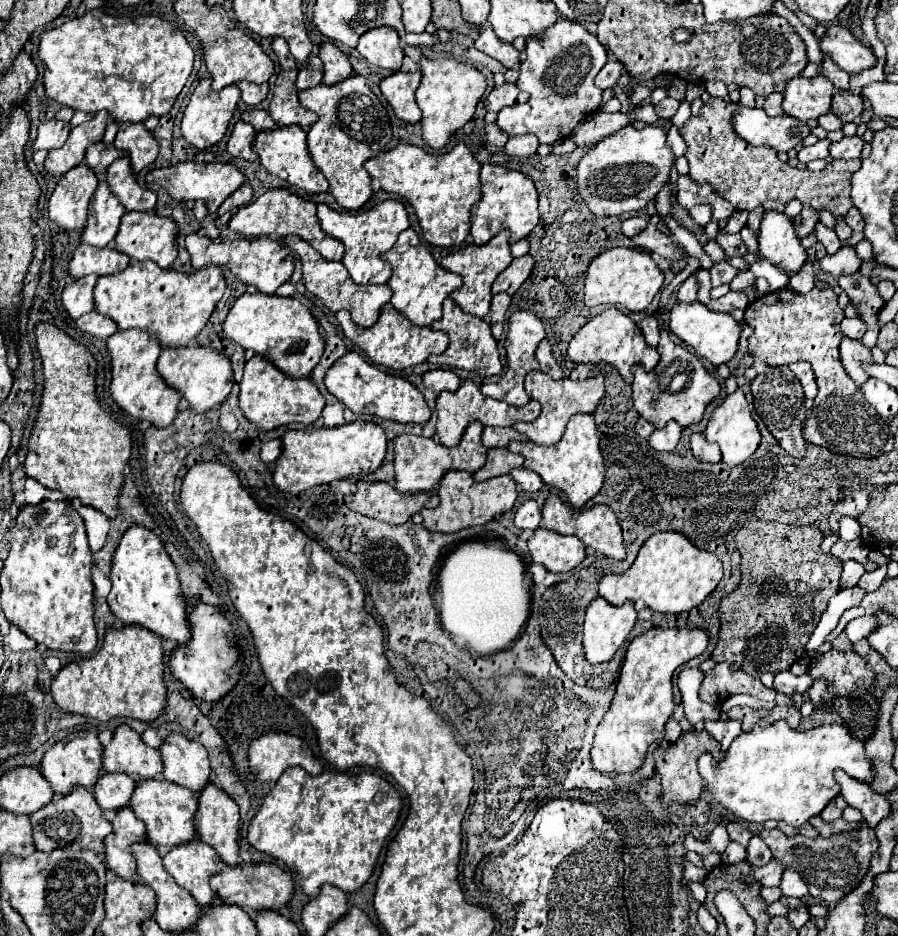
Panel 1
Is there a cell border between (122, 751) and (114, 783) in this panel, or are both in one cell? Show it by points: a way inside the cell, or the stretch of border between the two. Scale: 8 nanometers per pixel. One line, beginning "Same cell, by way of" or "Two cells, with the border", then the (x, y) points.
Two cells, with the border (103, 771), (109, 773), (127, 774), (128, 776), (133, 776), (138, 780)

